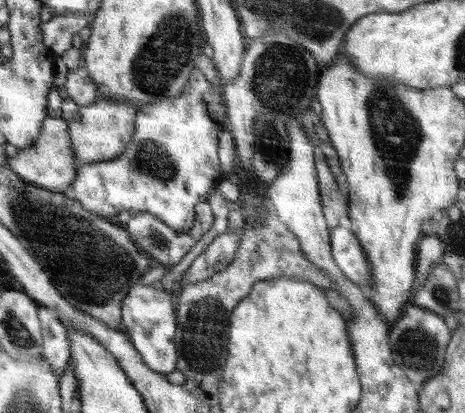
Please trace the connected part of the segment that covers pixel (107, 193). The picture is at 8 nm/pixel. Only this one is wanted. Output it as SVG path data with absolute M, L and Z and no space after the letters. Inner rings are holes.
M194 67L184 90L176 98L138 106L135 111L135 133L124 153L114 161L85 163L84 167L78 169L78 177L72 181L68 194L88 212L94 212L103 218L116 218L123 211L132 215L148 212L176 232L192 228L196 220L196 206L198 203L206 203L212 189L220 184L218 136L229 126L221 89L211 86L206 75Z

